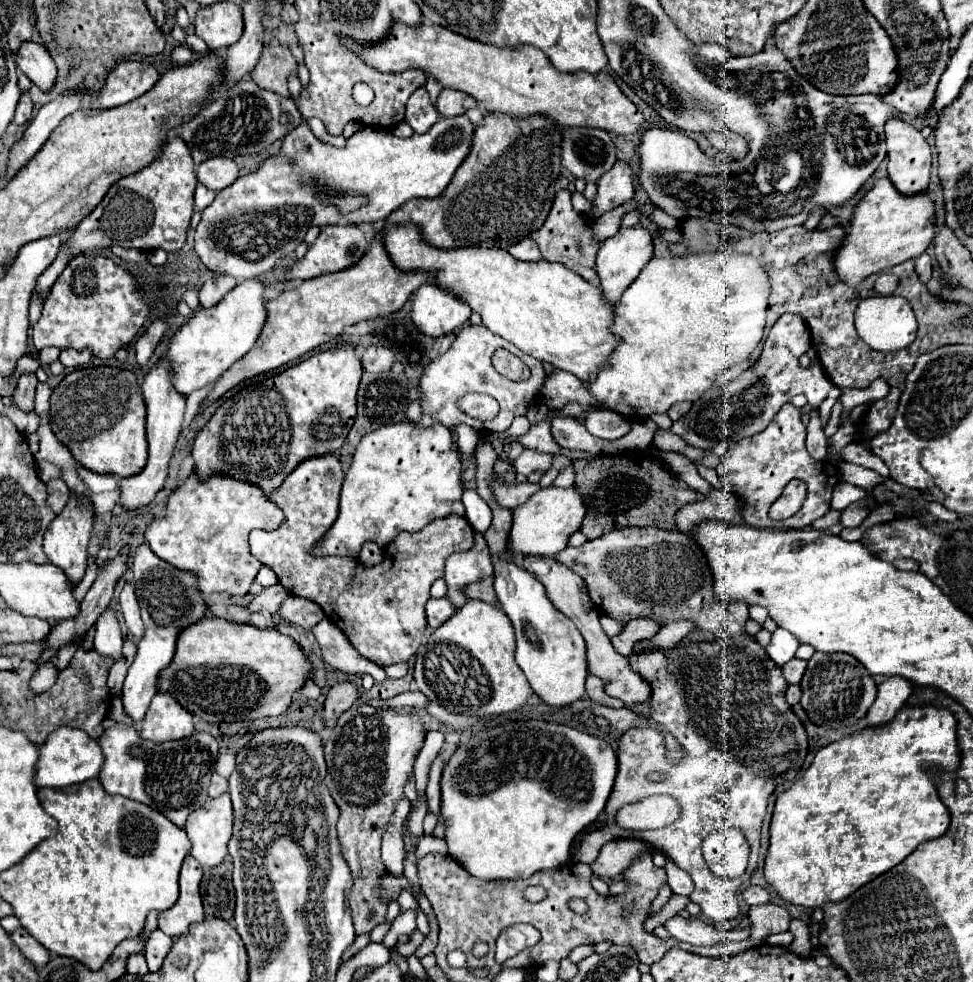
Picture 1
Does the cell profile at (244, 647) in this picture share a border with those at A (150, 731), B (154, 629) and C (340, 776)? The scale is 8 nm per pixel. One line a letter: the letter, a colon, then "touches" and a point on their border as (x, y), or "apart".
A: touches (177, 702)
B: touches (175, 650)
C: apart

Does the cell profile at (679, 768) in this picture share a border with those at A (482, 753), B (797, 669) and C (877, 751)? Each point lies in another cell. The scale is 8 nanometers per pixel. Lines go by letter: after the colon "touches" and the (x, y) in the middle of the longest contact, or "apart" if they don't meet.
A: touches (612, 785)
B: touches (784, 677)
C: touches (798, 777)

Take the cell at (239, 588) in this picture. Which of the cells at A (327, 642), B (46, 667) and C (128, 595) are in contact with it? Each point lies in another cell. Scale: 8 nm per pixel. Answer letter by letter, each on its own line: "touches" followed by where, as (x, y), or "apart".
A: apart
B: apart
C: apart

